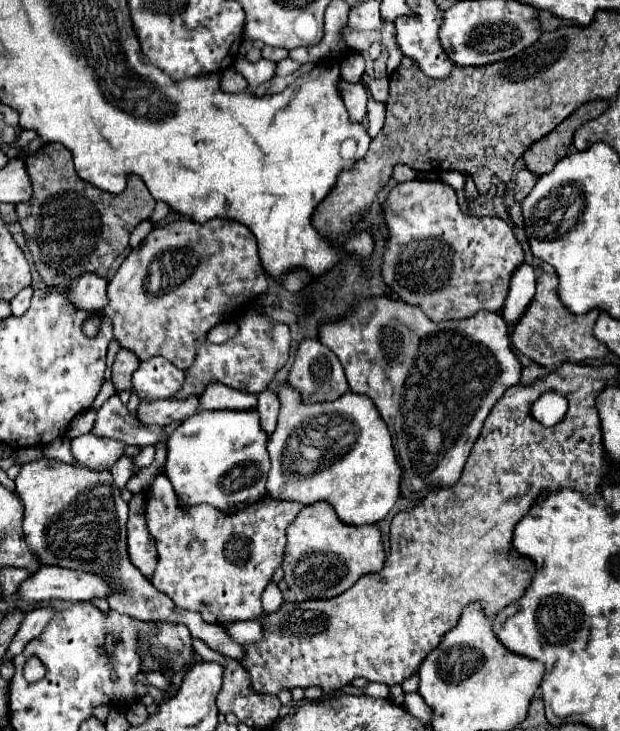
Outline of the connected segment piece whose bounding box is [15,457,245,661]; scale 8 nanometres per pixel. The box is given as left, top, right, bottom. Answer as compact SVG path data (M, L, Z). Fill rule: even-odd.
M37 459L21 465L15 479L15 491L25 503L23 531L29 547L39 555L45 565L59 565L103 575L117 585L117 593L109 595L109 607L123 615L141 621L183 623L189 627L191 637L201 639L213 651L241 661L245 651L233 641L223 627L205 623L199 613L185 611L173 605L165 593L157 591L149 579L131 565L127 555L127 503L115 485L109 471L91 471L53 459Z

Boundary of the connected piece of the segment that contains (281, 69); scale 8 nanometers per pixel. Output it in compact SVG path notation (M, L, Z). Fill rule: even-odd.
M285 58L281 61L281 63L277 64L276 72L274 77L284 77L286 75L292 74L294 71L296 71L301 65L295 61L292 61L292 59Z

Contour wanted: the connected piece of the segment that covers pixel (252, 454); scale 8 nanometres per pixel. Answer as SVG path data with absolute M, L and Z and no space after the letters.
M199 409L193 417L185 419L167 441L165 475L171 481L177 501L181 507L193 507L207 503L225 513L245 509L265 497L265 481L269 471L267 437L259 425L257 411L203 411Z

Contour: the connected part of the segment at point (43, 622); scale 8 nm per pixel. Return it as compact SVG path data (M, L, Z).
M49 607L47 609L35 609L31 613L27 613L25 621L19 625L17 635L13 637L9 649L7 649L5 657L3 657L3 663L17 657L17 653L21 653L29 641L37 639L43 633L43 629L47 627L47 623L51 621L51 617L53 617L53 609L49 609Z

